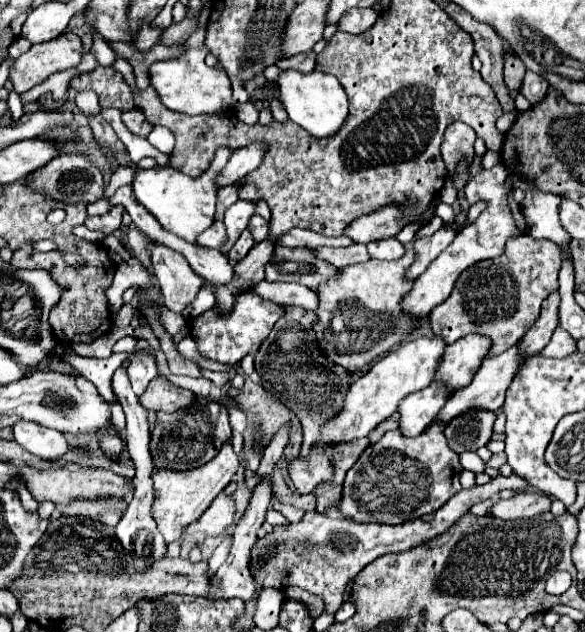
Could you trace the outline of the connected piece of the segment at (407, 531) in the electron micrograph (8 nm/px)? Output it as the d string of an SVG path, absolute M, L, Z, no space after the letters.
M517 473L509 477L495 477L485 485L473 485L469 489L461 489L441 511L435 513L433 521L413 521L397 527L377 525L377 523L347 523L347 519L329 519L317 511L307 511L299 523L287 523L273 527L271 533L259 537L251 547L249 571L257 583L257 589L287 589L301 587L325 601L325 613L335 613L343 603L343 591L351 577L355 577L367 563L373 559L391 553L405 551L405 547L413 547L413 543L421 543L421 539L431 539L445 533L455 521L459 521L475 503L485 499L495 499L503 489L527 491L531 485L527 479Z

